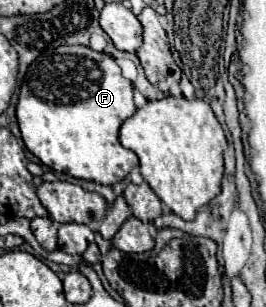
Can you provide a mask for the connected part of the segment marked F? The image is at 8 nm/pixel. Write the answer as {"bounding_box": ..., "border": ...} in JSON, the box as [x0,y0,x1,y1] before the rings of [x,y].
{"bounding_box":[17,45,139,185],"border":[[[63,45],[57,47],[53,55],[35,59],[27,69],[17,103],[17,121],[25,147],[49,169],[101,185],[115,185],[139,165],[137,155],[119,143],[119,127],[123,123],[121,115],[133,115],[135,111],[133,83],[123,77],[121,67],[113,57],[101,55],[85,45]]]}

